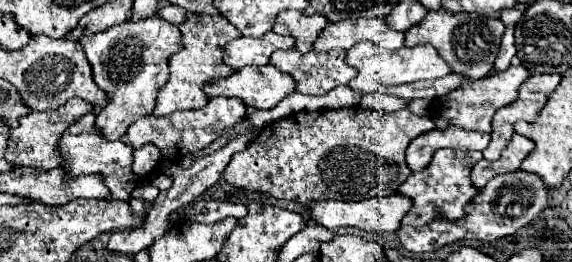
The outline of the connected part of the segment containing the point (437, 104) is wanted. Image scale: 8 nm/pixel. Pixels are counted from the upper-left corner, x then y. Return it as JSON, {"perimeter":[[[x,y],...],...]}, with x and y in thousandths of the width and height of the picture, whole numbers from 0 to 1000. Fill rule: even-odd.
{"perimeter":[[[913,244],[888,252],[878,275],[860,275],[850,298],[829,305],[822,321],[808,321],[804,336],[783,351],[780,366],[762,374],[752,397],[748,435],[755,443],[762,489],[769,489],[769,496],[776,496],[780,481],[804,481],[804,489],[815,489],[815,496],[857,504],[857,458],[860,458],[864,427],[874,405],[885,405],[885,397],[892,397],[906,374],[906,336],[909,336],[909,321],[920,313],[923,290],[927,290],[927,275]]]}

